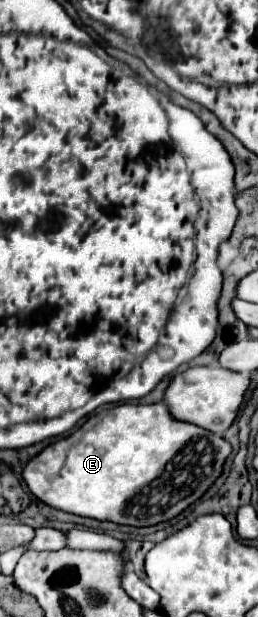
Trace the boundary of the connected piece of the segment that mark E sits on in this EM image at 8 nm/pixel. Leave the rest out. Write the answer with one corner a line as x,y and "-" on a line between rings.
163,402
121,404
89,416
73,434
35,454
23,470
23,480
31,494
51,508
115,524
153,526
171,520
199,500
221,474
229,452
231,446
221,436
171,418

